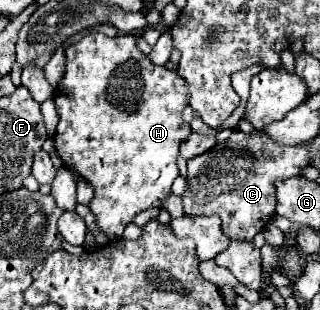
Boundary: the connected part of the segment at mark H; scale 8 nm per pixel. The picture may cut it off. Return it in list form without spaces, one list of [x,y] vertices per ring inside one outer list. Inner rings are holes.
[[[90,32],[88,36],[84,36],[80,42],[76,42],[74,46],[70,46],[66,50],[66,74],[64,74],[62,82],[58,84],[58,88],[54,90],[54,104],[56,104],[56,112],[60,116],[58,130],[56,130],[56,136],[54,136],[56,152],[58,152],[60,160],[64,162],[66,168],[76,170],[94,188],[94,200],[90,202],[90,210],[96,214],[98,226],[108,236],[120,238],[124,228],[132,222],[134,214],[150,210],[150,208],[162,208],[162,200],[172,194],[170,186],[172,186],[174,178],[178,176],[176,158],[180,154],[178,152],[180,150],[180,142],[190,136],[190,124],[182,122],[182,110],[188,106],[188,90],[186,90],[186,80],[182,76],[178,76],[178,72],[172,72],[172,70],[168,70],[164,66],[156,66],[154,62],[150,62],[150,58],[138,50],[134,34],[122,34],[122,36],[108,38],[108,36],[100,34],[100,32]]]

